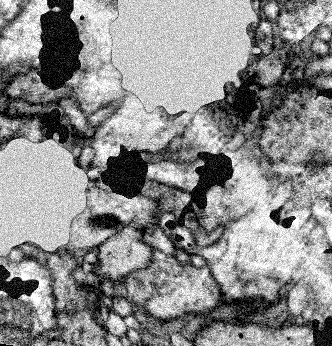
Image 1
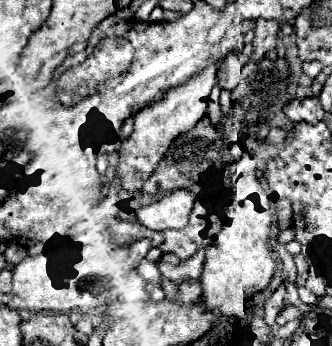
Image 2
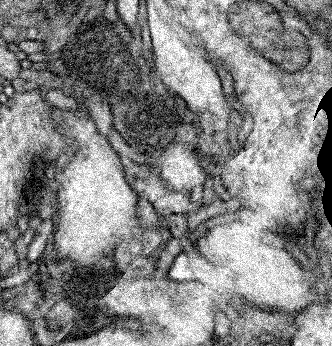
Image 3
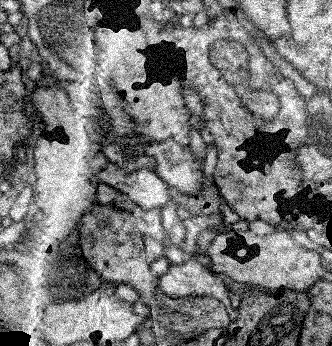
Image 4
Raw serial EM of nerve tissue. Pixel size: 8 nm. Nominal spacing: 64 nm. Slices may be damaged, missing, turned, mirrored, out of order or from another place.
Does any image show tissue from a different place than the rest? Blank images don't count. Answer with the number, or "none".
none

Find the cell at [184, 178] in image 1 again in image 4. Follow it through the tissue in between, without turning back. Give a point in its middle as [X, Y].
[142, 187]

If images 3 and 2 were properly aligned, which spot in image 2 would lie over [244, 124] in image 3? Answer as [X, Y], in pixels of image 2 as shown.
[106, 162]

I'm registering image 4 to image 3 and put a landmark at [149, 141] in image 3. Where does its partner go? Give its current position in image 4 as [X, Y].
[103, 134]

